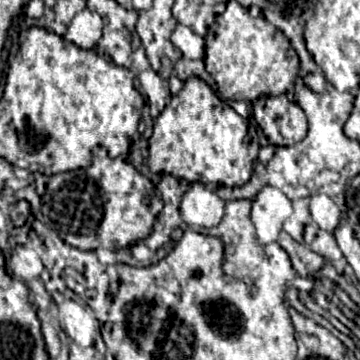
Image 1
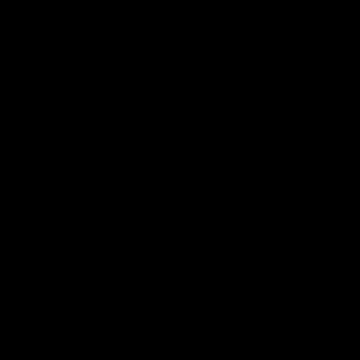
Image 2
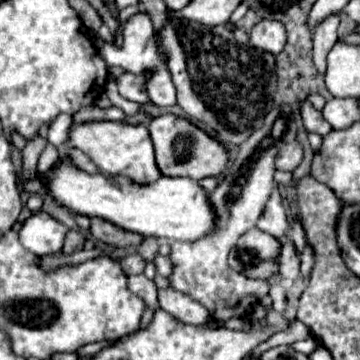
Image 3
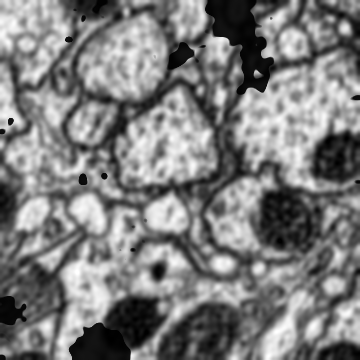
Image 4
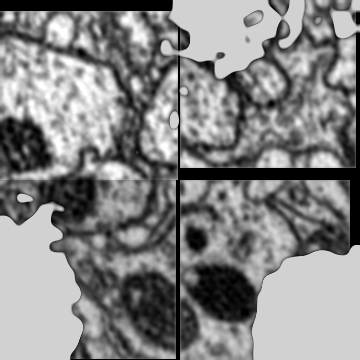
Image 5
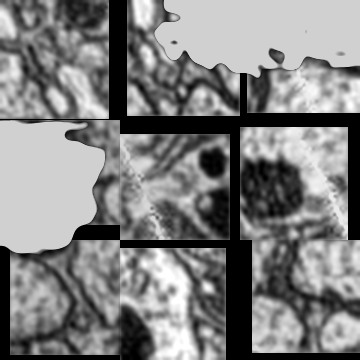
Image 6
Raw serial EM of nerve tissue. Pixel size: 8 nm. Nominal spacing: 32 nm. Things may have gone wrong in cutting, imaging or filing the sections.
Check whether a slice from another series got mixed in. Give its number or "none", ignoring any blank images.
3

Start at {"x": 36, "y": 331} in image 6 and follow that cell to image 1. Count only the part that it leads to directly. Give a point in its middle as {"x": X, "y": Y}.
{"x": 248, "y": 59}

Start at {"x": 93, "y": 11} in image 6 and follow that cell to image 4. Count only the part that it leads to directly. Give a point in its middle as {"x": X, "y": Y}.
{"x": 251, "y": 215}

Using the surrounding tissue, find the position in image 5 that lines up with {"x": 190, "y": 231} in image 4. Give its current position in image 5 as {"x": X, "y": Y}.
{"x": 167, "y": 201}

